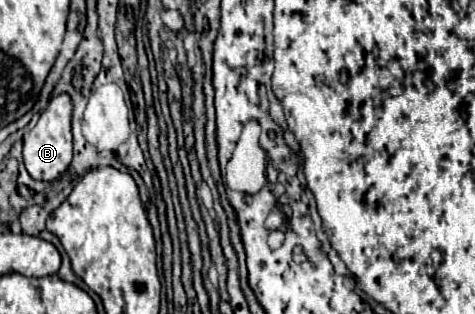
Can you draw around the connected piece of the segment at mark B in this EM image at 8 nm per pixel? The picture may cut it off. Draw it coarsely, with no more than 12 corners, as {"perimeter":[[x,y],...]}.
{"perimeter":[[50,99],[24,135],[24,165],[38,181],[72,161],[72,99]]}

